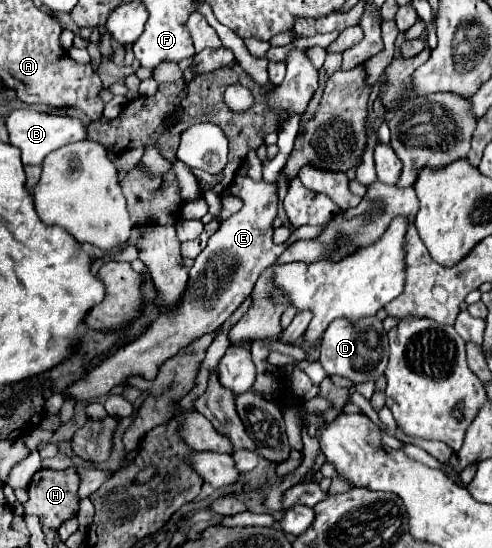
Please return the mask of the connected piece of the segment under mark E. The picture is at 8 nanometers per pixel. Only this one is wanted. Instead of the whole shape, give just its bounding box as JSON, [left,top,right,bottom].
[64,177,284,401]

